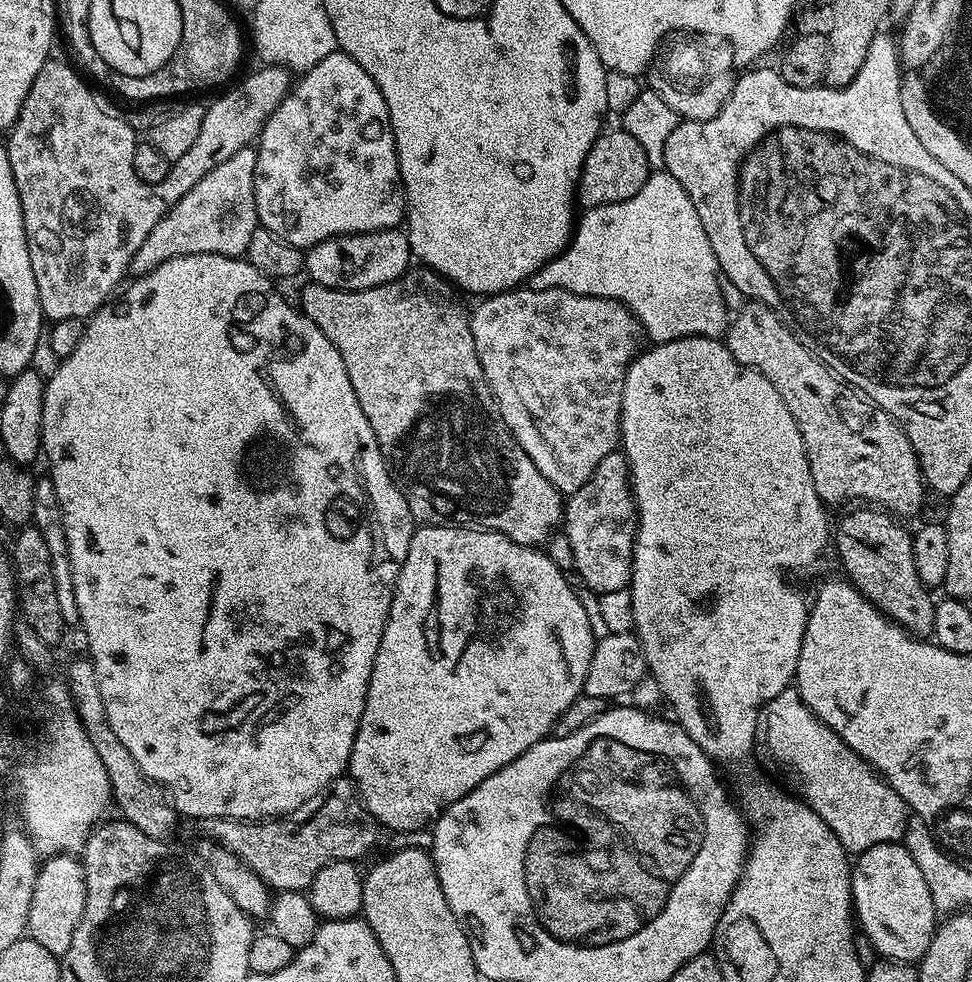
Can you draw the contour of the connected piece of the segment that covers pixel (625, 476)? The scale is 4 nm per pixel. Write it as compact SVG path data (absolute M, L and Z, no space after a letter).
M623 451L606 454L602 462L586 478L577 492L567 497L564 506L562 531L570 538L570 550L574 550L574 572L593 594L627 589L632 583L632 547L636 544L636 500L632 497L632 475L628 469L628 459Z

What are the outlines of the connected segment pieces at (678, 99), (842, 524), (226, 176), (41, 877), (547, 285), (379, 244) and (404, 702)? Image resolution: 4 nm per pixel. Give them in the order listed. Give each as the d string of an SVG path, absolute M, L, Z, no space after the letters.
M688 34L677 48L664 56L664 72L649 67L646 76L652 79L651 91L656 92L684 120L709 120L722 110L736 85L738 69L732 63L732 44L714 34Z
M856 506L853 512L848 512L840 521L834 524L834 548L844 563L847 579L859 592L866 597L874 607L887 616L894 624L899 624L917 638L924 638L932 630L932 610L934 596L925 588L922 578L918 578L918 566L914 566L913 533L903 528L899 519L893 518L883 510L872 506Z
M249 146L238 150L226 162L214 166L190 194L178 198L178 202L158 226L146 234L146 242L138 246L130 269L133 277L145 276L150 270L170 262L170 258L182 258L186 254L222 254L243 257L258 229L256 199L254 198L254 174L256 173L256 148Z
M75 855L49 856L40 865L40 873L34 882L34 898L30 898L30 918L27 935L34 942L46 946L50 954L64 957L70 950L74 930L82 922L82 910L86 910L86 878L83 863Z
M663 170L653 171L642 186L642 190L638 190L638 194L634 194L634 198L626 198L622 202L610 202L606 206L590 208L583 214L585 216L581 220L579 217L575 221L572 239L568 241L568 247L559 256L542 265L532 275L531 287L538 290L561 288L562 290L570 290L574 294L582 294L583 296L597 296L607 300L617 300L618 303L626 305L633 312L640 322L640 327L644 330L645 337L652 344L665 344L671 340L686 338L687 336L705 336L711 340L720 340L727 333L730 323L730 312L728 316L728 304L724 301L723 290L720 289L722 276L718 271L716 255L710 246L710 238L706 238L706 230L702 230L702 218L698 218L698 210L694 210L694 202L690 202L690 194L686 194L686 190L682 190L678 178L674 178L670 173Z
M387 228L379 232L355 232L349 236L332 236L307 249L304 258L307 279L313 284L338 290L370 290L394 282L409 271L413 263L407 231Z
M420 526L413 531L410 550L406 554L406 562L402 562L402 570L396 579L396 588L392 591L390 614L384 627L382 642L378 646L378 654L374 658L374 670L370 674L366 706L354 738L352 757L348 763L350 779L356 785L356 791L360 793L360 799L364 801L364 806L367 808L368 813L376 819L377 825L384 827L385 824L386 827L397 828L400 832L408 832L411 828L420 828L423 824L425 826L431 825L445 808L449 808L454 802L458 802L458 798L470 794L470 790L474 790L474 786L478 786L490 774L502 770L510 762L514 762L514 758L518 758L526 750L530 750L530 746L534 746L540 740L545 739L551 733L557 718L562 714L562 710L566 710L566 706L570 706L570 702L574 702L581 696L584 690L586 670L590 670L590 658L596 649L597 637L595 635L592 636L592 620L588 617L588 612L584 609L584 604L580 601L579 594L572 589L572 584L568 579L569 577L562 569L554 566L554 562L548 557L547 551L541 550L539 547L527 548L522 546L518 542L506 538L503 532L489 532L475 526Z

